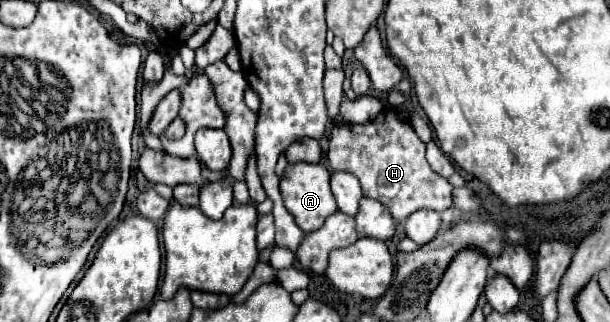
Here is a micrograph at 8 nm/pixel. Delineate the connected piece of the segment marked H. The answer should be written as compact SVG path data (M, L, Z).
M383 111L375 121L365 125L341 125L331 131L331 145L329 145L329 166L333 171L351 171L363 189L363 195L369 199L381 201L395 221L405 221L417 209L433 209L445 211L451 207L451 183L437 175L429 163L425 161L425 143L415 135L409 123L397 119L393 111Z

